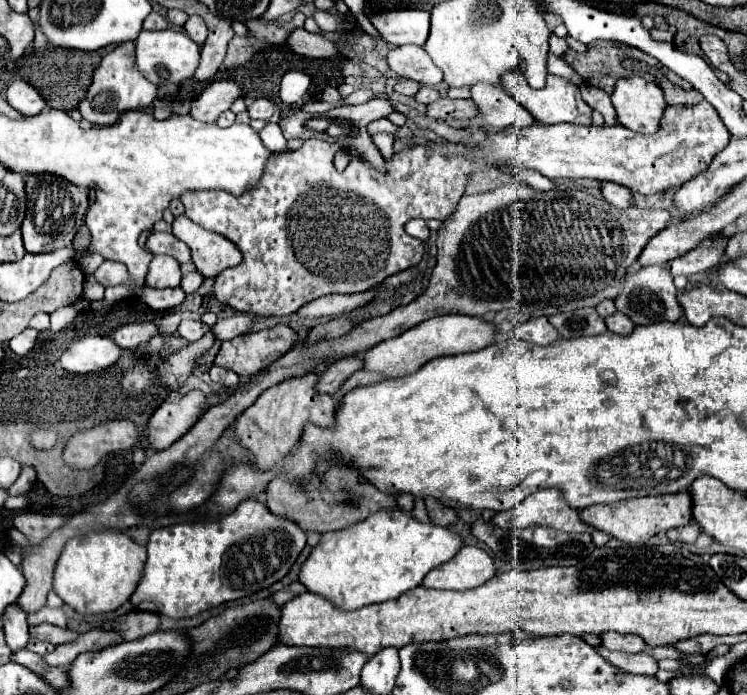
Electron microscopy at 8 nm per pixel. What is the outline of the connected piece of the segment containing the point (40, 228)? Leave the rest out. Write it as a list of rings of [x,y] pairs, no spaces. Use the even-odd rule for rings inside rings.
[[[53,173],[27,175],[25,177],[25,193],[27,193],[27,213],[21,225],[23,243],[27,253],[49,253],[61,247],[71,247],[71,241],[77,229],[83,225],[85,211],[89,207],[87,191],[61,179]]]

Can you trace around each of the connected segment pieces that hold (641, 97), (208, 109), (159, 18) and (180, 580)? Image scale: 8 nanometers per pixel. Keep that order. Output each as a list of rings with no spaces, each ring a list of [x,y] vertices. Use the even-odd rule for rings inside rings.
[[[641,75],[617,79],[611,103],[617,113],[617,123],[643,135],[657,131],[663,109],[667,107],[661,87]]]
[[[213,81],[193,103],[189,115],[199,121],[213,123],[217,117],[231,107],[231,103],[239,97],[241,89],[233,81]]]
[[[151,13],[151,15],[143,21],[143,29],[145,29],[145,31],[159,31],[159,29],[167,29],[167,27],[169,27],[167,19],[165,19],[163,15],[159,15],[159,13]]]
[[[245,499],[235,507],[235,511],[217,519],[201,517],[195,521],[159,527],[149,535],[143,577],[137,583],[135,593],[129,601],[137,611],[151,611],[159,615],[169,615],[173,619],[193,617],[199,611],[217,607],[225,601],[253,595],[281,581],[303,551],[305,543],[307,535],[305,531],[301,531],[301,527],[297,527],[297,523],[281,515],[273,515],[267,505],[257,499]]]

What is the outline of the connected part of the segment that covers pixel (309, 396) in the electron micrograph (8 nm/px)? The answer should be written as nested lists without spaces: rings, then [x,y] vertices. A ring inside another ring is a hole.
[[[309,373],[303,377],[285,379],[283,383],[269,387],[231,425],[233,437],[241,447],[245,447],[255,455],[261,471],[271,471],[271,467],[279,467],[279,463],[287,455],[291,455],[293,447],[297,447],[297,441],[301,441],[307,423],[313,423],[317,427],[333,427],[335,401],[329,395],[317,393],[315,383],[317,383],[317,375]]]

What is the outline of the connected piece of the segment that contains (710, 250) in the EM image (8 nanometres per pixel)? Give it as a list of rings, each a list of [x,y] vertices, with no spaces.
[[[713,233],[707,239],[703,239],[693,251],[689,251],[683,257],[677,257],[673,261],[667,263],[669,273],[673,277],[677,275],[685,275],[691,277],[695,273],[713,269],[717,265],[721,265],[723,255],[725,255],[725,247],[727,247],[727,237],[721,233]]]

